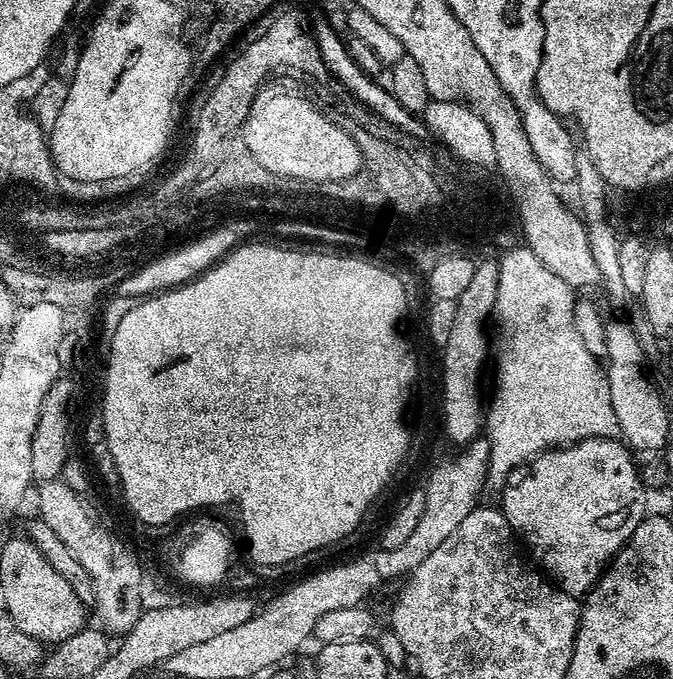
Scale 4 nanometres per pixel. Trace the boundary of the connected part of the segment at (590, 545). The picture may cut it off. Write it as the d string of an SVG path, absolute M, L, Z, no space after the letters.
M591 436L575 444L553 446L541 452L527 465L525 476L517 475L502 489L502 511L508 525L522 541L523 547L532 551L531 559L543 569L547 579L566 594L577 598L587 596L604 575L604 569L611 564L613 556L645 518L644 484L632 459L633 453L619 439Z

